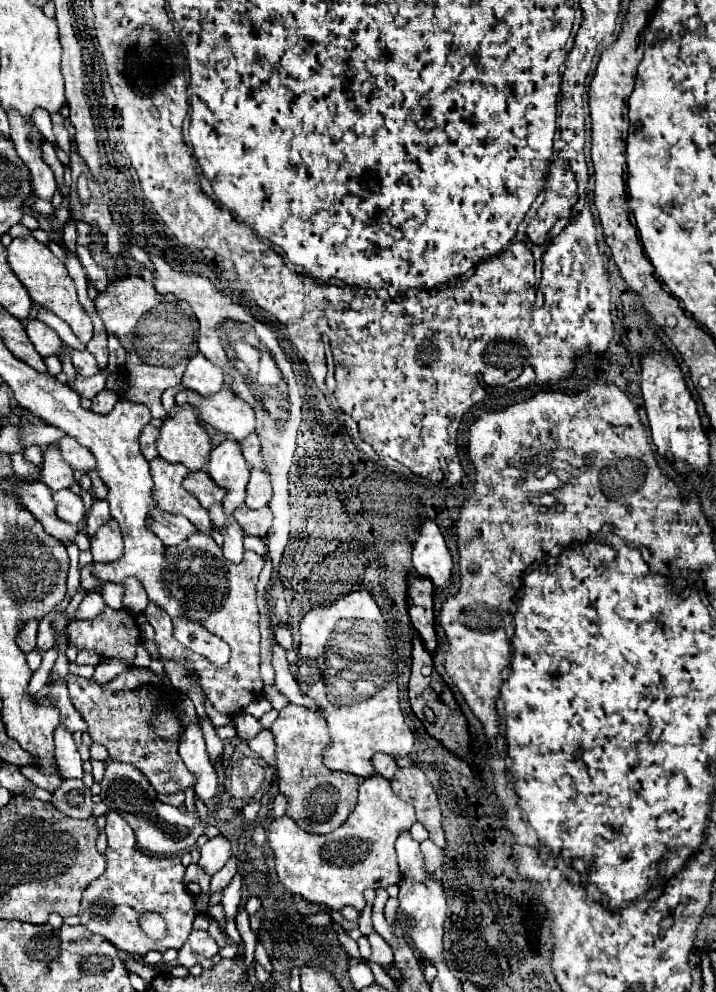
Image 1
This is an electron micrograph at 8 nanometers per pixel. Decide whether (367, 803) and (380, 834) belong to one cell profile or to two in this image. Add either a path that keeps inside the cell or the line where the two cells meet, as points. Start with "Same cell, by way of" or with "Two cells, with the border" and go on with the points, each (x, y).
Same cell, by way of (370, 819)

